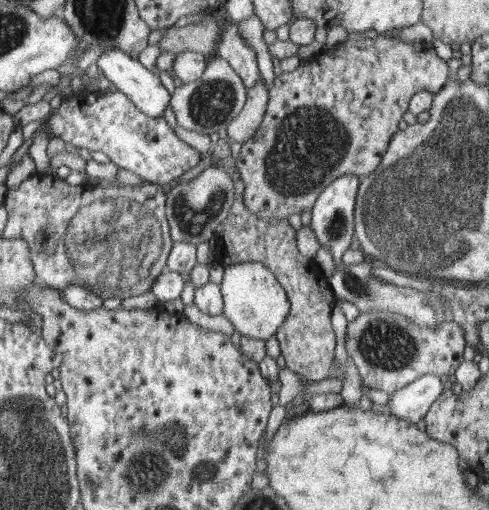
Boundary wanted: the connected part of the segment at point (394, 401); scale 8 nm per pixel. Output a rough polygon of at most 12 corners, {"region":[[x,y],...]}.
{"region":[[425,374],[389,395],[390,413],[416,425],[445,393]]}

